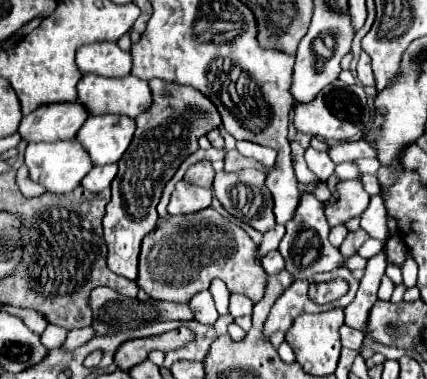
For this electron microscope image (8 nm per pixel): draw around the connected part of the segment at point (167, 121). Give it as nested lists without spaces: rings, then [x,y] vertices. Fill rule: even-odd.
[[[161,79],[149,81],[153,91],[151,107],[141,113],[135,135],[129,149],[119,161],[119,173],[111,183],[111,201],[103,217],[105,243],[109,249],[107,265],[113,273],[137,279],[137,257],[141,239],[155,229],[157,203],[161,199],[165,183],[175,175],[179,165],[197,151],[197,139],[221,125],[221,117],[215,105],[197,89],[177,83],[165,83]]]

